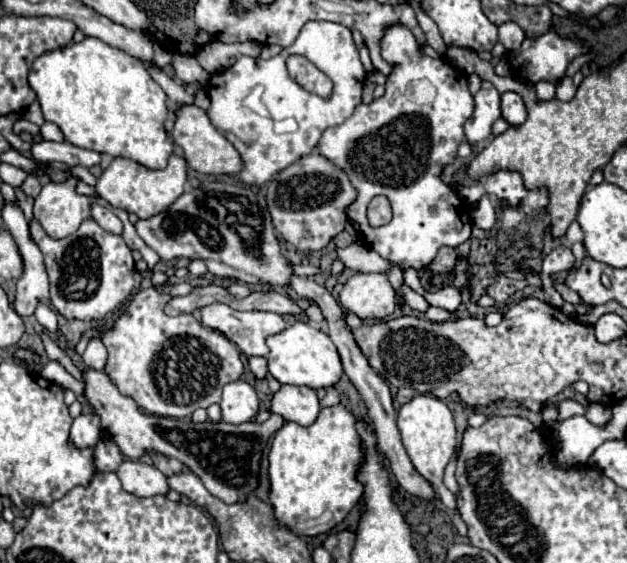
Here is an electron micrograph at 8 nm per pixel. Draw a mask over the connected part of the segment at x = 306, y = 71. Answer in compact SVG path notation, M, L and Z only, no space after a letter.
M290 56L286 60L286 66L288 66L288 72L290 76L304 88L304 90L310 90L310 92L316 92L318 96L330 96L330 92L333 90L332 81L322 74L308 58L304 56Z

